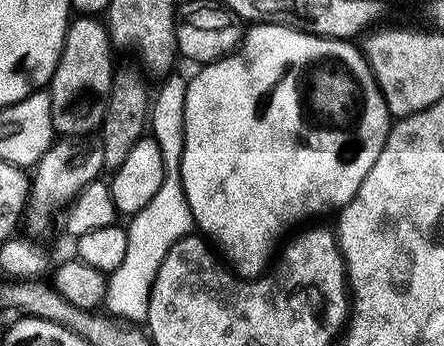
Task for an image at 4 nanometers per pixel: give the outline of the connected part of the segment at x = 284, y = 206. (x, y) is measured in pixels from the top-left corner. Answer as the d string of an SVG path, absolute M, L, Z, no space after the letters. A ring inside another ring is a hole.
M253 25L245 33L244 42L235 54L223 58L212 66L203 67L199 73L196 79L193 77L188 83L182 152L182 184L186 188L186 200L190 204L192 221L195 229L219 251L223 261L241 279L259 280L273 265L274 255L285 241L284 233L291 226L296 226L307 218L316 218L319 214L328 214L332 206L336 206L335 208L348 206L356 199L366 176L370 176L374 164L378 164L378 156L382 156L386 148L394 119L388 112L388 105L382 96L380 86L376 83L376 77L372 75L363 49L352 40L339 42L333 38L319 38L301 30L292 30L289 26Z

